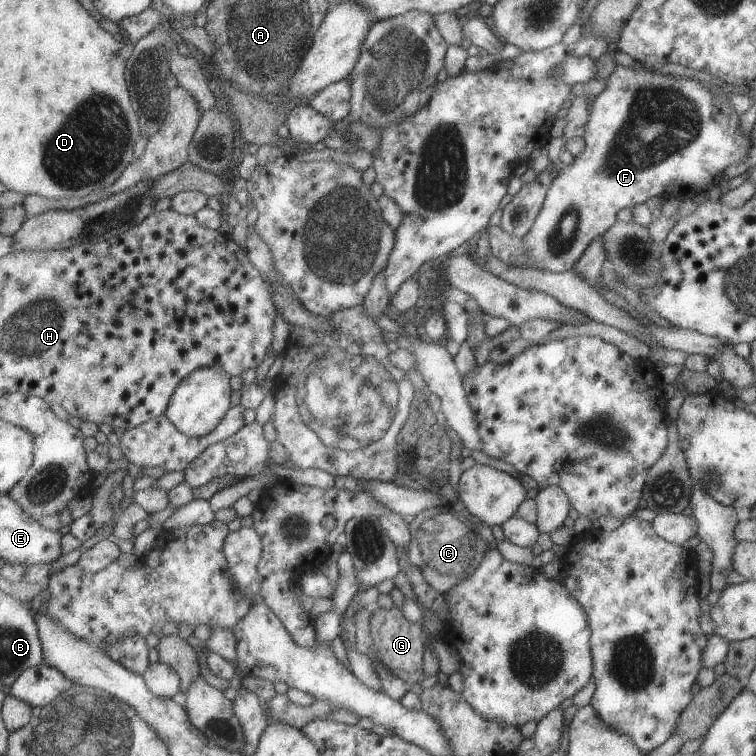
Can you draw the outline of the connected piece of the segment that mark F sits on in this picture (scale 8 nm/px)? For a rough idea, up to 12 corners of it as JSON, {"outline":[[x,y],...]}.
{"outline":[[617,65],[515,266],[566,272],[619,210],[719,184],[728,95]]}

